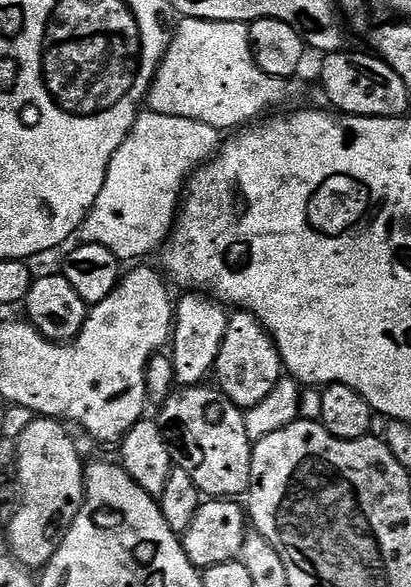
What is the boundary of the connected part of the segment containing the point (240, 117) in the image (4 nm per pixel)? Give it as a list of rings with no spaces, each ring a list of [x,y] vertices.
[[[187,18],[180,22],[172,28],[169,48],[149,86],[148,110],[201,121],[229,133],[260,120],[268,107],[300,97],[296,78],[276,79],[259,69],[249,40],[249,24]]]

